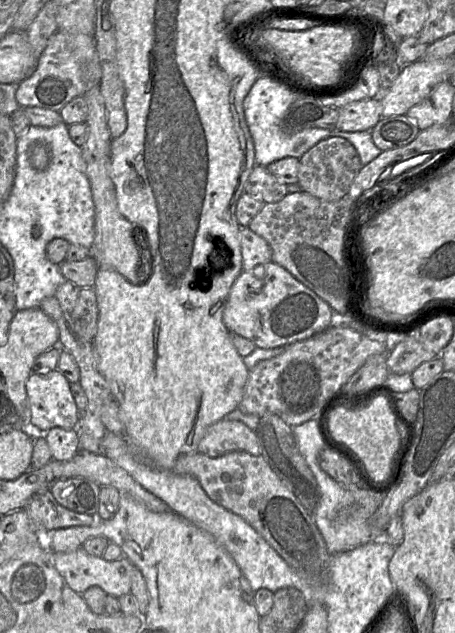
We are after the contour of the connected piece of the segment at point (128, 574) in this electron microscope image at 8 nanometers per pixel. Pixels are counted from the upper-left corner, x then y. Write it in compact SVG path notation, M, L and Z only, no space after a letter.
M80 547L70 552L52 552L52 562L67 585L78 594L82 595L93 586L100 587L107 595L116 598L131 593L132 571L135 567L125 556L114 561L106 561L102 557L89 554Z

